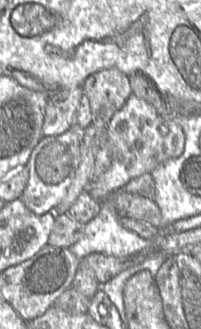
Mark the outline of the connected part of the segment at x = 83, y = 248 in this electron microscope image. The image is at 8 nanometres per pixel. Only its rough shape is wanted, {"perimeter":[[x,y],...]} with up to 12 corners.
{"perimeter":[[110,199],[69,250],[128,257],[153,247],[120,224]]}

